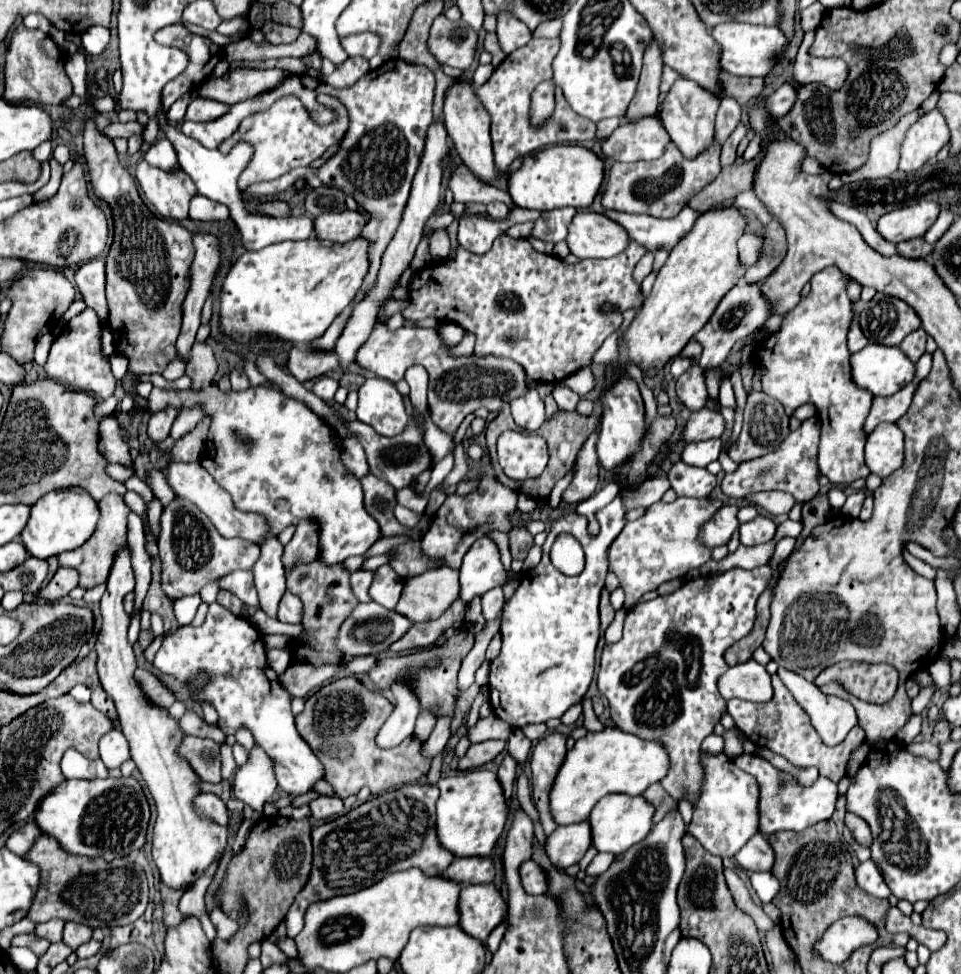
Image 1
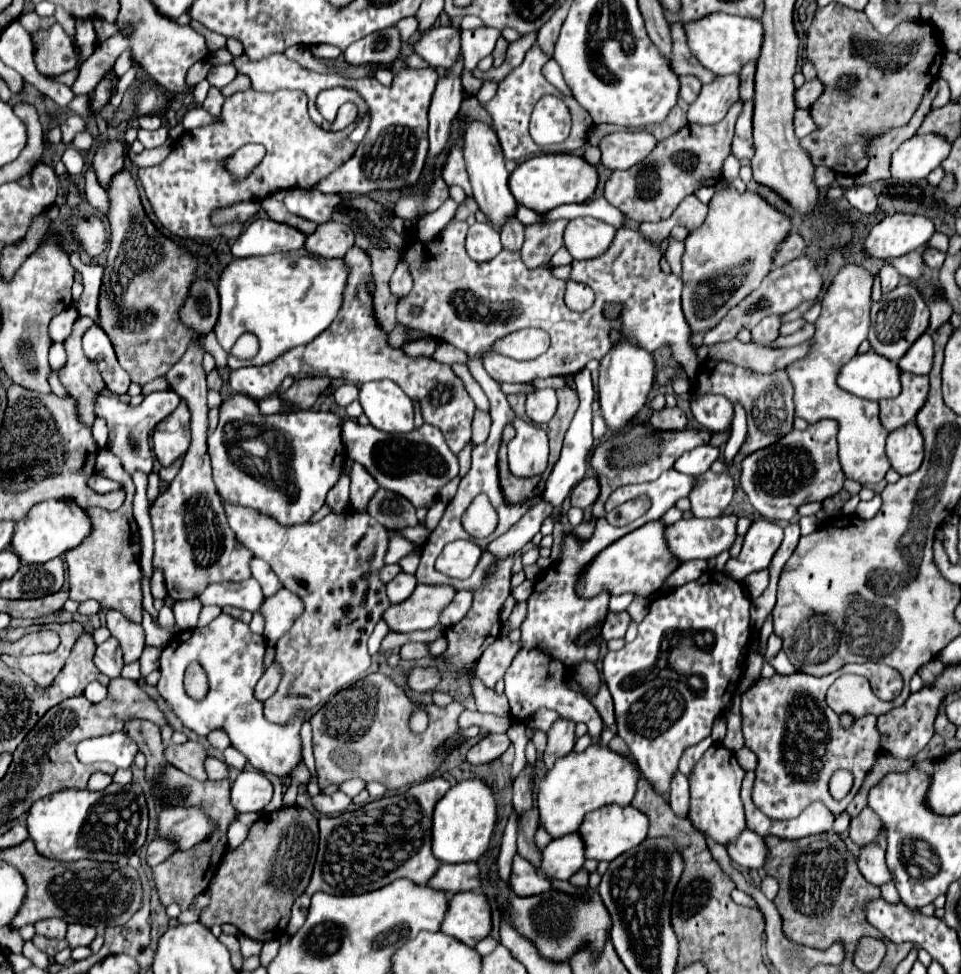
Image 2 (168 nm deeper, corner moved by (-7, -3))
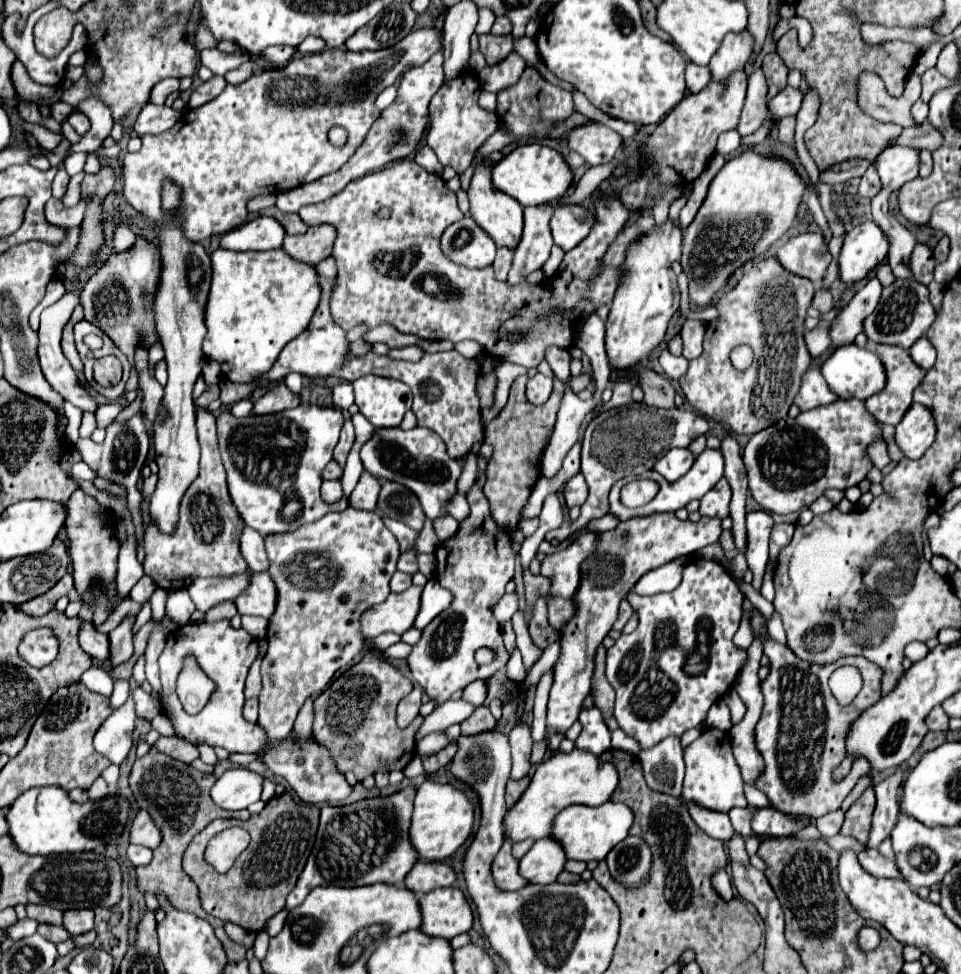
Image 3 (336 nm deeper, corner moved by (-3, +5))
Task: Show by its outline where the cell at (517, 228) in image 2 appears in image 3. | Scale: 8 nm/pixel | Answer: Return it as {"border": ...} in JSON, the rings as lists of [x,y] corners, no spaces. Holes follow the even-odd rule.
{"border":[[[499,247],[497,249],[497,257],[493,261],[497,279],[501,279],[501,281],[507,279],[507,273],[509,273],[509,267],[511,267],[511,259],[513,259],[513,249],[509,249],[509,247]]]}

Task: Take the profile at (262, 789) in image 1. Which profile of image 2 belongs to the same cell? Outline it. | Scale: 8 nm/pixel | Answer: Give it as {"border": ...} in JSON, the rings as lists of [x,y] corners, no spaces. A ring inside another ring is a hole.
{"border":[[[241,771],[231,787],[231,801],[239,813],[261,811],[273,797],[273,783],[261,771]]]}

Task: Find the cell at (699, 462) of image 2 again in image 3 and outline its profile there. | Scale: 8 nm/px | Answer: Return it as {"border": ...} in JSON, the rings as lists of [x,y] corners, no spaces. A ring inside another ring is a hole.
{"border":[[[677,447],[677,449],[671,449],[665,457],[661,457],[661,461],[657,461],[655,471],[661,473],[667,481],[675,481],[691,469],[693,461],[695,461],[695,455],[687,447],[683,449]]]}

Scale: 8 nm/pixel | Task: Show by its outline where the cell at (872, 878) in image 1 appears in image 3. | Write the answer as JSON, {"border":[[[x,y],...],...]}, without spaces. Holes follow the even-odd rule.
{"border":[[[897,769],[885,781],[873,785],[877,795],[877,807],[873,813],[873,823],[869,831],[869,839],[865,843],[867,849],[877,847],[885,837],[889,837],[895,821],[897,821],[897,787],[901,783],[901,769]]]}

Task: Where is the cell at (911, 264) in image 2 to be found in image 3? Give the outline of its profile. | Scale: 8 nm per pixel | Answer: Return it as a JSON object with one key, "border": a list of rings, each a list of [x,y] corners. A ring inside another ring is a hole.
{"border":[[[917,243],[913,253],[911,253],[911,273],[917,281],[921,281],[923,285],[929,285],[931,279],[933,279],[933,267],[935,267],[935,259],[933,259],[933,253],[927,245],[921,245]]]}

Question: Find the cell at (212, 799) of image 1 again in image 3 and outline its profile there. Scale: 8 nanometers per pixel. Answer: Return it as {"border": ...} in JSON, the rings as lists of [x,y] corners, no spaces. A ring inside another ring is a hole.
{"border":[[[139,811],[137,817],[133,819],[131,843],[145,845],[149,849],[157,849],[157,845],[161,843],[161,829],[157,827],[157,823],[149,815],[149,811]]]}

